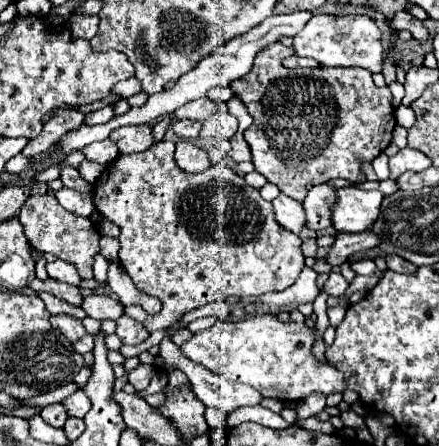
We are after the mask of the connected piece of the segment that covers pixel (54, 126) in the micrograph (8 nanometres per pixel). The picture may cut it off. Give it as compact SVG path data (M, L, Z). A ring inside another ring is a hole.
M61 109L57 111L43 127L43 133L35 139L29 139L29 143L25 145L25 151L21 151L21 155L25 157L33 157L41 151L47 151L53 143L57 143L67 131L77 129L83 123L85 115L81 111L75 109Z

